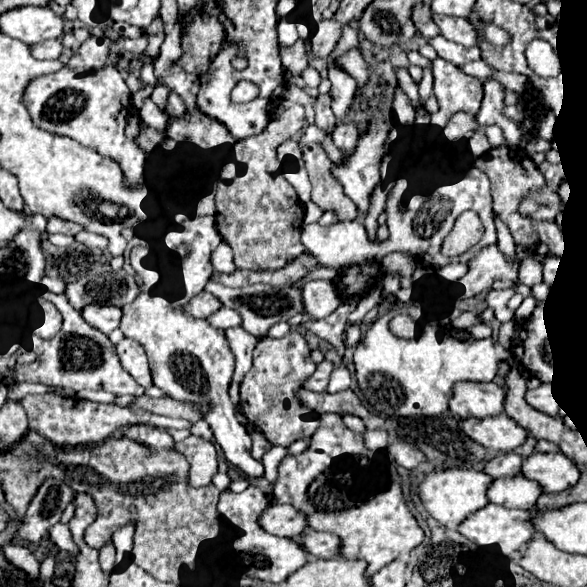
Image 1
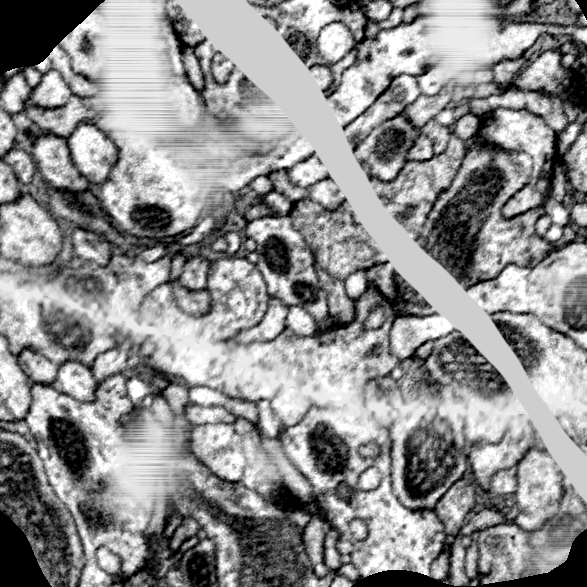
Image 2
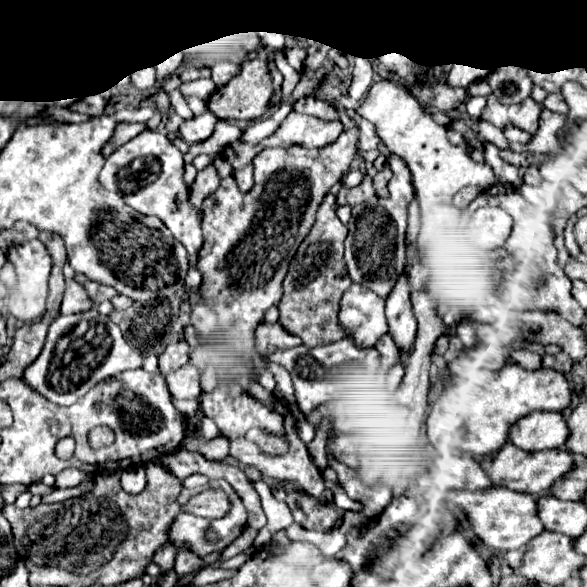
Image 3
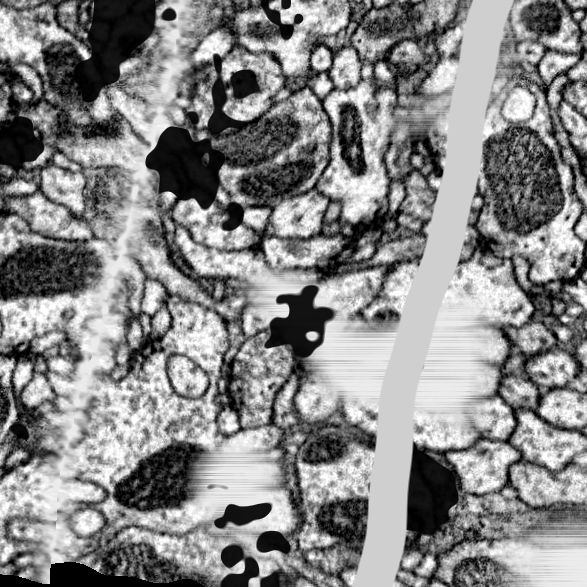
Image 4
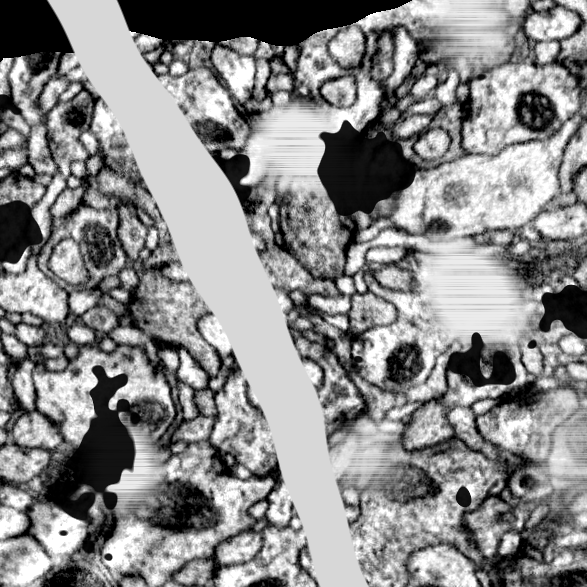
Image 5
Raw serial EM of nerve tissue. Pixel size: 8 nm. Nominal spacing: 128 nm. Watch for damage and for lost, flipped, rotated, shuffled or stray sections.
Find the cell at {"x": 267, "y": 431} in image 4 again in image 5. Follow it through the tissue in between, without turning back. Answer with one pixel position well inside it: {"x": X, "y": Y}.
{"x": 243, "y": 548}

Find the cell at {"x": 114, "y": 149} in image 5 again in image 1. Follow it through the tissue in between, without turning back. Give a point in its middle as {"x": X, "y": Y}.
{"x": 345, "y": 136}

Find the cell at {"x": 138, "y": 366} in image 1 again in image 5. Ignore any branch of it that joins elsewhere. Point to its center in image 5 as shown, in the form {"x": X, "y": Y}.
{"x": 436, "y": 384}

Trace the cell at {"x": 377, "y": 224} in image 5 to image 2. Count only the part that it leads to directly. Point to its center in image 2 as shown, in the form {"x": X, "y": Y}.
{"x": 570, "y": 288}

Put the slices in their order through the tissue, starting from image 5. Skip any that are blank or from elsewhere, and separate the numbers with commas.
5, 1, 2, 3, 4

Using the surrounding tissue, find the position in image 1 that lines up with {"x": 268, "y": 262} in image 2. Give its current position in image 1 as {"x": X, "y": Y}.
{"x": 280, "y": 320}

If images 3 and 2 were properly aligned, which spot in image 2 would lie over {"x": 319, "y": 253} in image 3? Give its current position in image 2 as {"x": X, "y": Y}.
{"x": 408, "y": 197}

